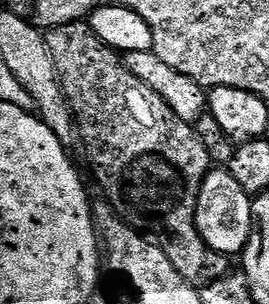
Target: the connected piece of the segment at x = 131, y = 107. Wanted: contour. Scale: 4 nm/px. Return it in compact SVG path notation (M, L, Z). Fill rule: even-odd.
M87 22L51 28L46 38L54 57L54 65L60 74L60 86L64 88L64 95L76 116L82 143L84 139L84 151L88 154L92 175L96 178L97 185L104 190L103 198L108 206L125 223L159 240L161 249L166 257L170 257L174 269L178 269L178 273L182 273L184 280L193 287L205 287L229 274L229 256L211 251L198 233L198 197L213 162L206 153L206 145L202 145L197 137L195 126L182 121L182 117L178 117L178 113L174 113L174 109L170 109L170 105L166 105L160 95L153 95L150 88L142 85L142 81L138 81L138 77L126 69L123 58L107 47L92 32Z

